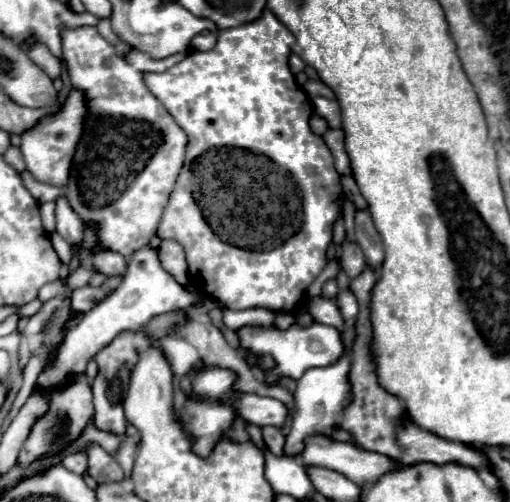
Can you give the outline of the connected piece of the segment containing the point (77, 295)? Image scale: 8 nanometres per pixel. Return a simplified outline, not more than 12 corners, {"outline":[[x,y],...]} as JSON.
{"outline":[[110,277],[102,287],[78,287],[70,293],[72,311],[90,311],[120,285]]}

